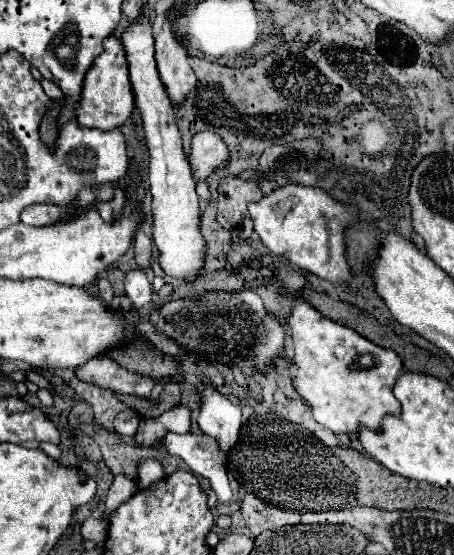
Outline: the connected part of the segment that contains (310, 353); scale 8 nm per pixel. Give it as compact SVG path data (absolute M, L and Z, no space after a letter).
M298 297L292 301L292 313L286 323L294 341L292 363L298 369L296 375L292 375L292 385L310 405L312 417L320 425L334 433L356 435L358 425L380 429L386 413L400 415L400 403L392 387L402 373L402 361L394 351L382 349L356 331L330 321Z

